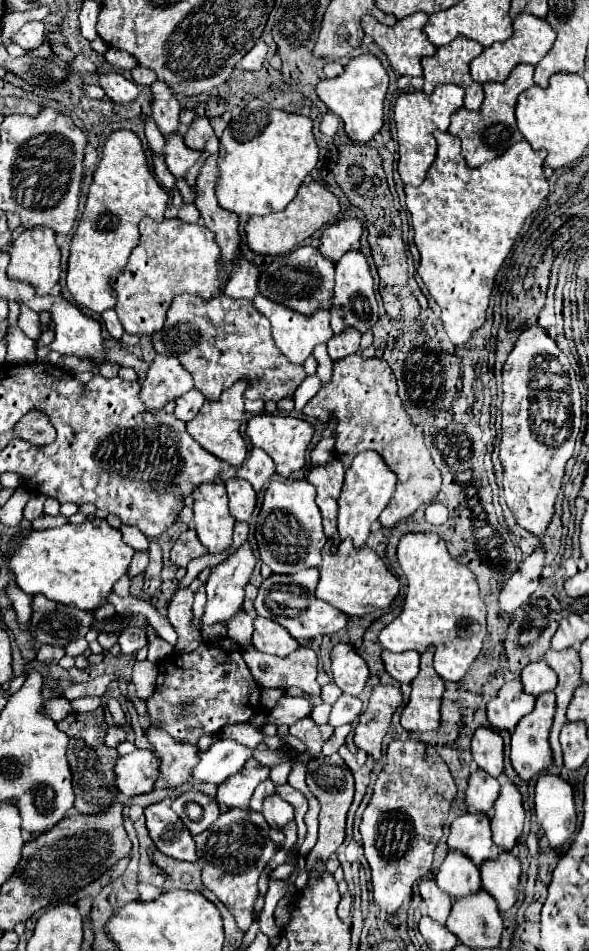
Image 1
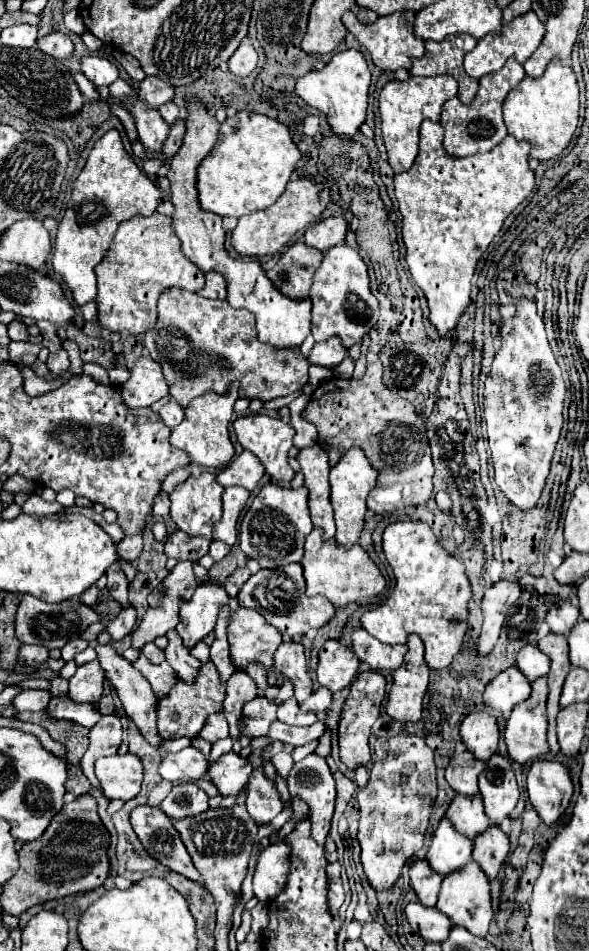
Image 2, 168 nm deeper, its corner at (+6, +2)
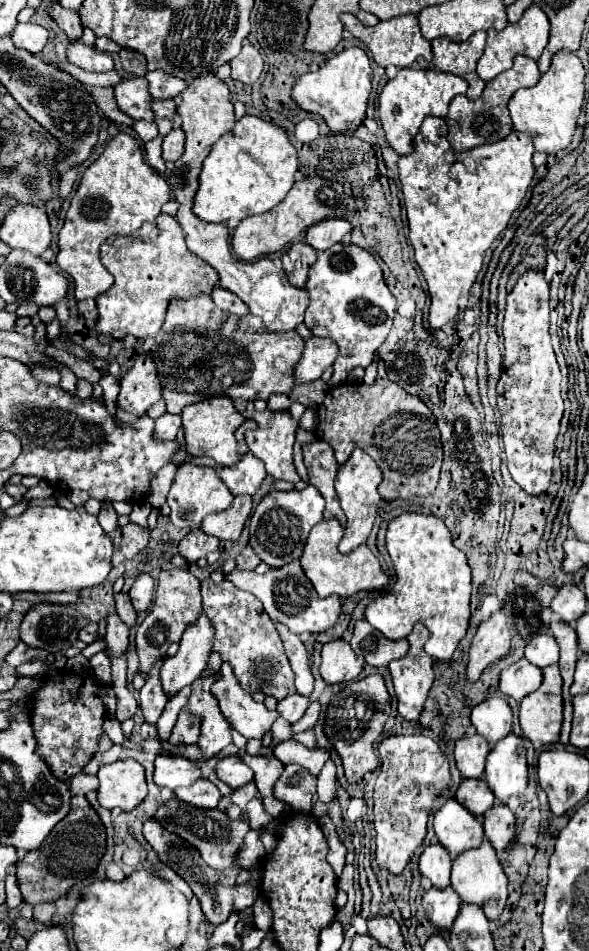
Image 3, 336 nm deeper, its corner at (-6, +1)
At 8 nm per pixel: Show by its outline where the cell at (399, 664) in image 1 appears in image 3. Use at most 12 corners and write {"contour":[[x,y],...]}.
{"contour":[[366,620],[354,624],[350,646],[370,666],[388,666],[408,640],[388,640]]}

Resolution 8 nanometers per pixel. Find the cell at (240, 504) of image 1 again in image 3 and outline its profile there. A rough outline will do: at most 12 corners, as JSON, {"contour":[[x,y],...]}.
{"contour":[[234,496],[224,512],[202,520],[218,540],[238,540],[252,510],[250,496]]}

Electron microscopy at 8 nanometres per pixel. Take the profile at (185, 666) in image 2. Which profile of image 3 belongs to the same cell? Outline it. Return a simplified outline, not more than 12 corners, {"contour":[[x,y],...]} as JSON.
{"contour":[[218,674],[196,678],[188,710],[200,718],[196,746],[204,758],[232,744],[228,722],[210,686]]}

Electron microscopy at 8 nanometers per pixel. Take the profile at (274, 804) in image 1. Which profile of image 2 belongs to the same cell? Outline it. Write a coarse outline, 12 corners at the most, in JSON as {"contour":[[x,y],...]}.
{"contour":[[254,769],[246,809],[258,825],[284,809],[274,783]]}

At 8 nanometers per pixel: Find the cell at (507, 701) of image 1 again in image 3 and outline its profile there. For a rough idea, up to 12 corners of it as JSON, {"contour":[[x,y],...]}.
{"contour":[[526,658],[500,674],[500,690],[518,702],[540,688],[542,670]]}

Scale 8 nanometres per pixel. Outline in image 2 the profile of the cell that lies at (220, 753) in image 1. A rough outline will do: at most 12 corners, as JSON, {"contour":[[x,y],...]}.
{"contour":[[196,747],[162,757],[166,781],[204,779],[210,759]]}

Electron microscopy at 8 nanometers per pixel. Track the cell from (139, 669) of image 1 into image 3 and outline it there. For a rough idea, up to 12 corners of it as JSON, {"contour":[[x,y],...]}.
{"contour":[[118,614],[106,618],[108,654],[122,656],[128,648],[128,626]]}

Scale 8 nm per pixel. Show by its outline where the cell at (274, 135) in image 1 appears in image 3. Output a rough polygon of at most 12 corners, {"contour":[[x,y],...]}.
{"contour":[[246,114],[212,146],[192,212],[268,212],[292,188],[296,148]]}

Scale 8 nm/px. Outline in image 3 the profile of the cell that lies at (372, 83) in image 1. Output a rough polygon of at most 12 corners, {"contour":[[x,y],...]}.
{"contour":[[346,48],[302,74],[292,100],[332,132],[366,118],[372,68]]}

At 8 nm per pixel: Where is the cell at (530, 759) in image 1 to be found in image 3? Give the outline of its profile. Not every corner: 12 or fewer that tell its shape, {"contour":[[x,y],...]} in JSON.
{"contour":[[558,664],[520,702],[520,726],[534,748],[556,744],[562,728]]}

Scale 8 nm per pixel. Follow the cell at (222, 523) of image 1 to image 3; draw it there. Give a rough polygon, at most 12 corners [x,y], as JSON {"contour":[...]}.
{"contour":[[178,466],[170,522],[198,528],[234,496],[208,466]]}

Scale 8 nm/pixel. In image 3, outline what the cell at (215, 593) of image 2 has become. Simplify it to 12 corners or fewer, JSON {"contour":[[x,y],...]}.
{"contour":[[206,614],[160,668],[168,698],[206,668],[212,626]]}

